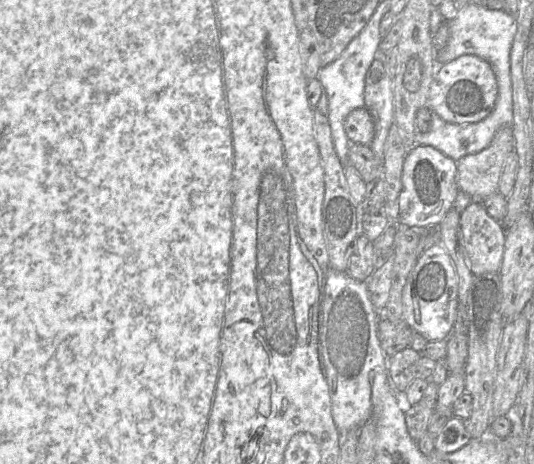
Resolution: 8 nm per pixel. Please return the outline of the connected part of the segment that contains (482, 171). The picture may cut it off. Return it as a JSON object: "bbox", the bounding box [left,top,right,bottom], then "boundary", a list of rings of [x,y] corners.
{"bbox":[456,127,515,202],"boundary":[[[502,127],[495,133],[488,147],[456,161],[458,189],[475,202],[481,202],[498,192],[505,161],[512,151],[515,151],[512,127]]]}

